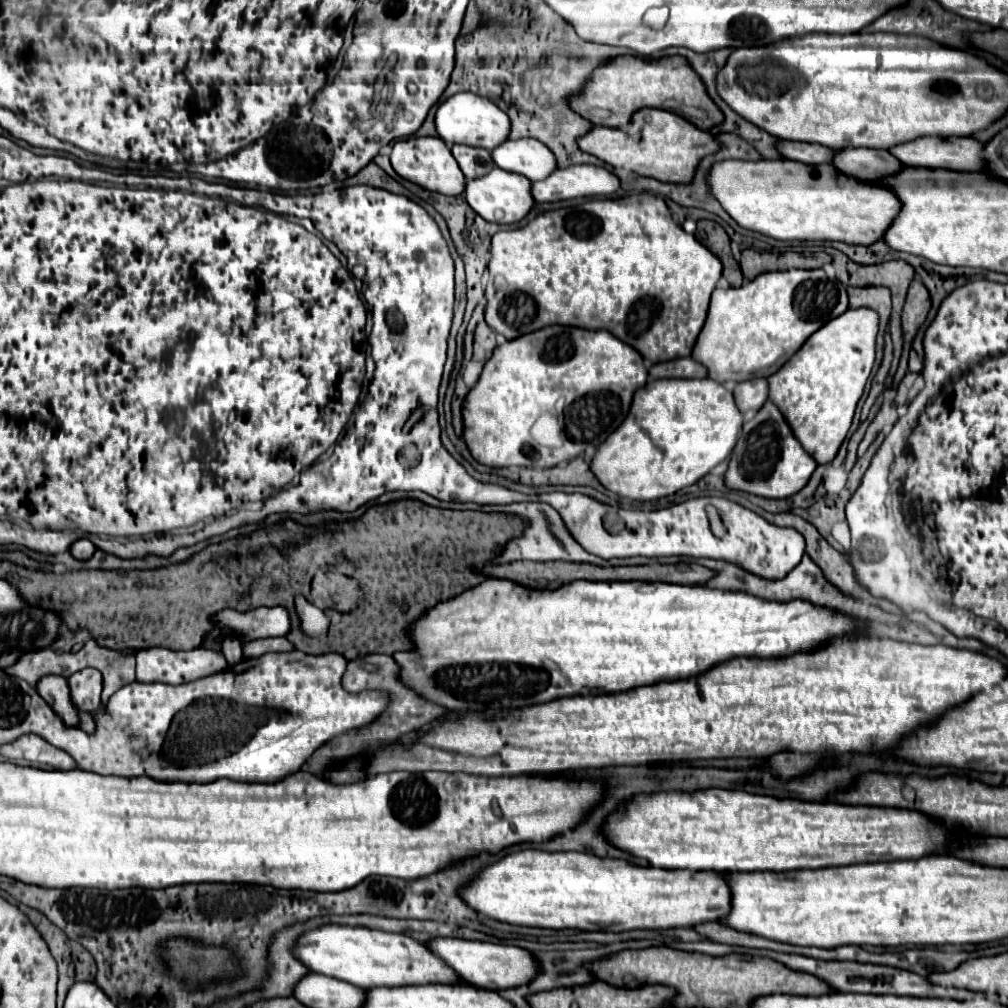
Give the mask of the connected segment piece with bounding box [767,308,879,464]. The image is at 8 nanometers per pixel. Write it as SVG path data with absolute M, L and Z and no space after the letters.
M849 308L845 314L835 318L835 322L829 322L819 330L819 334L811 334L807 342L791 356L787 364L783 364L775 374L767 378L769 382L769 400L785 414L787 424L793 430L793 436L799 440L803 450L817 462L827 464L835 458L841 442L847 436L847 430L851 426L855 406L865 390L867 378L871 374L873 362L875 362L875 338L879 320L873 310L867 308Z

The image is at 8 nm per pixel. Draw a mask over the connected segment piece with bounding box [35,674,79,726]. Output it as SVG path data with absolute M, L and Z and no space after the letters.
M55 674L41 676L35 688L37 688L39 696L43 696L45 702L51 704L51 708L61 714L61 718L63 718L63 722L67 722L67 726L77 726L77 722L79 722L77 710L71 704L69 686L63 676L55 676Z

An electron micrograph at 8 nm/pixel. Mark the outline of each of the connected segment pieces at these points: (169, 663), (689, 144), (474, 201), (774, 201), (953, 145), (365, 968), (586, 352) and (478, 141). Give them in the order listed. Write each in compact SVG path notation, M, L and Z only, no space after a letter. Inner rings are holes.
M151 648L137 652L137 682L163 682L163 684L185 684L203 676L211 676L223 672L227 668L227 660L221 652L195 648L189 652L175 652L167 648Z
M647 108L639 110L625 128L595 126L591 132L579 138L579 148L611 164L613 168L623 168L639 176L655 178L659 182L689 184L695 176L697 164L707 154L715 154L717 150L721 150L721 142L713 134L699 130L679 114Z
M493 168L487 176L467 182L465 198L467 198L469 206L483 220L497 222L497 224L513 224L513 222L523 220L529 214L529 210L533 208L533 204L535 204L535 200L531 196L531 180L521 176L521 174L505 172L501 168Z
M725 160L717 162L709 170L707 186L709 192L721 202L721 206L739 226L761 232L775 240L837 240L845 244L871 246L885 236L887 228L901 210L901 200L895 198L895 192L891 192L889 188L877 182L845 176L829 164L809 166L795 160Z
M923 136L911 142L889 148L905 166L927 166L927 168L953 168L953 170L983 170L981 150L983 142L975 138L939 138Z
M321 926L297 940L295 956L313 972L345 980L361 988L397 988L421 984L459 984L461 976L435 952L415 938L399 932L383 932L361 926Z
M547 326L507 340L493 350L479 380L463 400L463 438L479 464L491 468L551 468L583 454L587 444L605 442L621 426L633 392L645 382L647 368L641 354L615 340L613 334L573 326ZM557 404L563 404L563 418L567 418L567 442L561 444L563 448L543 448L545 444L533 440L531 426L539 416L555 414Z
M459 92L445 100L435 116L435 126L439 132L439 138L443 138L449 146L453 144L467 144L467 146L479 146L485 150L493 150L495 146L503 144L509 138L511 122L509 116L497 108L491 100L477 96L473 92Z

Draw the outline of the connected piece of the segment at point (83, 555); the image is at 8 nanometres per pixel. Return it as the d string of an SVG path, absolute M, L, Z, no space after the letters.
M81 538L81 540L77 540L75 544L71 544L71 554L73 554L77 560L89 560L89 558L93 556L93 552L95 552L95 546L93 546L93 542L87 540L87 538Z

